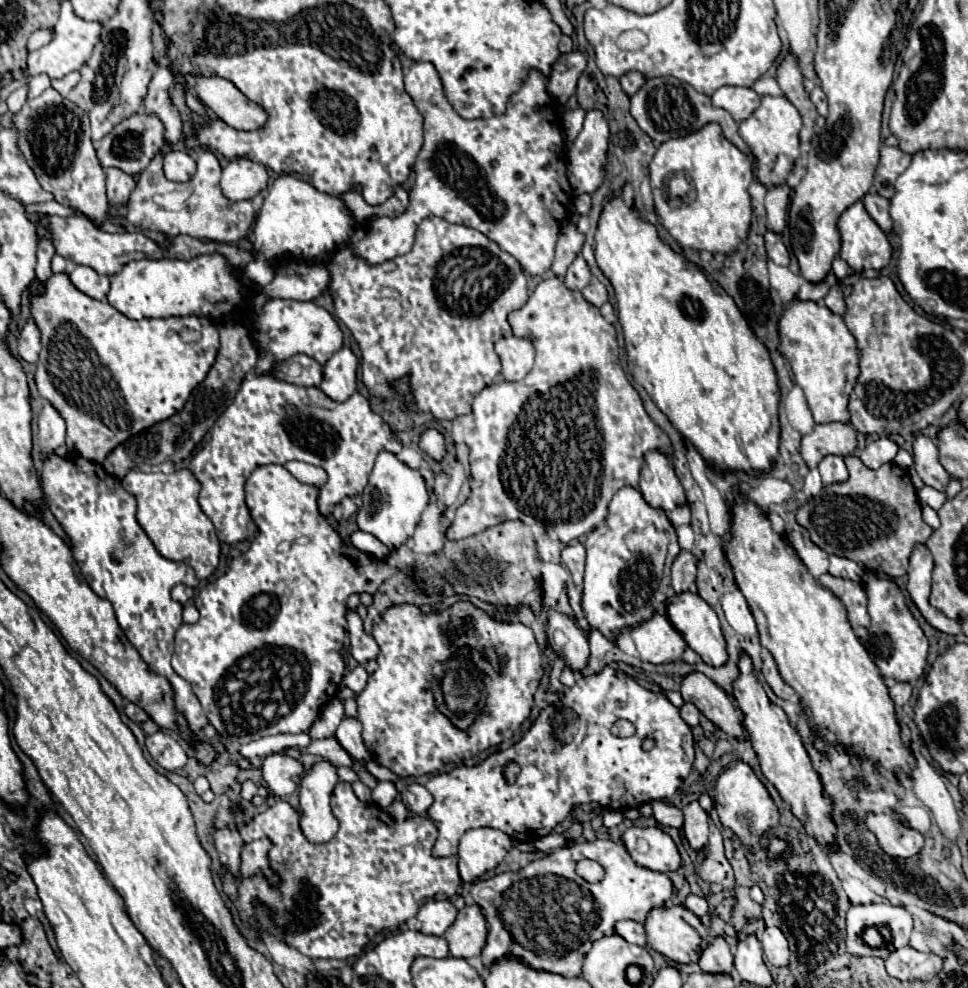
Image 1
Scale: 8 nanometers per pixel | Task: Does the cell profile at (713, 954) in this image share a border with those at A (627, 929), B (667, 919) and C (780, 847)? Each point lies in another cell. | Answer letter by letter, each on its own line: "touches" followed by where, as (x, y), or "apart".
A: apart
B: touches (702, 949)
C: apart

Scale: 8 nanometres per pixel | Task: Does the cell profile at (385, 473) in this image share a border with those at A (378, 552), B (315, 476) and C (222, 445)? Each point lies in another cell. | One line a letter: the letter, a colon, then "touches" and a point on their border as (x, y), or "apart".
A: touches (376, 537)
B: apart
C: touches (373, 466)

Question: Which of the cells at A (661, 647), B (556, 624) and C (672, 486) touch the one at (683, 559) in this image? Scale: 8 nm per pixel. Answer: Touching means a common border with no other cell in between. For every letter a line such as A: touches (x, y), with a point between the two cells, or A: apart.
A: apart
B: apart
C: apart

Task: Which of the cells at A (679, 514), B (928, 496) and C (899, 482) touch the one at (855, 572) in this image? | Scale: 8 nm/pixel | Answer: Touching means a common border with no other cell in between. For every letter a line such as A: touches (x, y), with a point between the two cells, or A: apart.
A: apart
B: apart
C: touches (849, 559)

